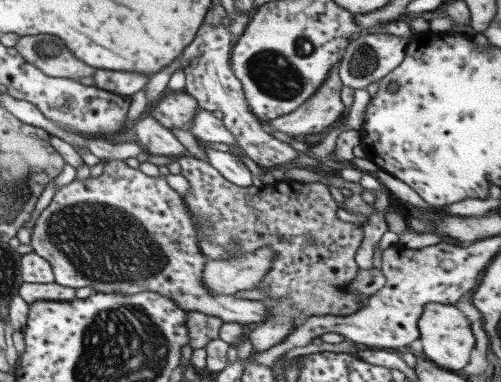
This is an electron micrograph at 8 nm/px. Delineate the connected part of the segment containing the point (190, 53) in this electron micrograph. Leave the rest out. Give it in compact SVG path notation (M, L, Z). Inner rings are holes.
M207 20L203 26L199 26L193 41L179 57L179 69L184 75L184 92L189 93L203 110L210 113L219 110L223 126L233 135L239 149L260 168L280 167L298 158L299 154L285 142L280 142L265 132L262 122L249 110L241 84L230 67L231 39L226 23L219 22L215 27Z

